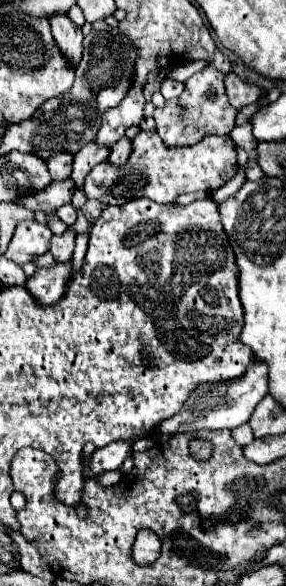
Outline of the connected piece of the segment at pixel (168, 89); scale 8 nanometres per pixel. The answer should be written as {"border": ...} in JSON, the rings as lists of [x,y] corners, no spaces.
{"border":[[[165,78],[165,80],[161,82],[161,94],[165,96],[165,100],[177,98],[177,94],[181,94],[183,88],[185,88],[183,82],[177,82],[177,80],[171,80],[171,78]]]}

